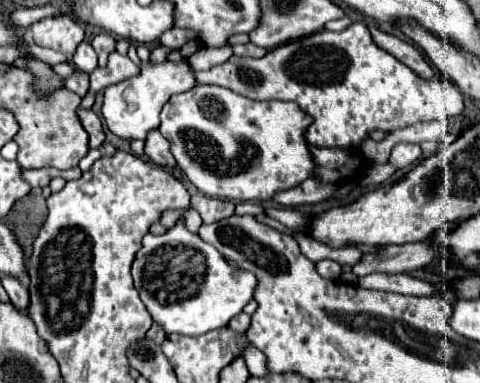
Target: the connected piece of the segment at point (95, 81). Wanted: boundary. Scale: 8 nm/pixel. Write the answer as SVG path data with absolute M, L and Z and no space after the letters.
M112 52L112 56L108 58L108 64L104 68L96 68L90 74L90 88L88 94L82 98L82 108L92 108L96 94L102 88L108 88L112 84L118 84L130 76L140 74L140 66L136 66L128 56L122 56L118 52Z

